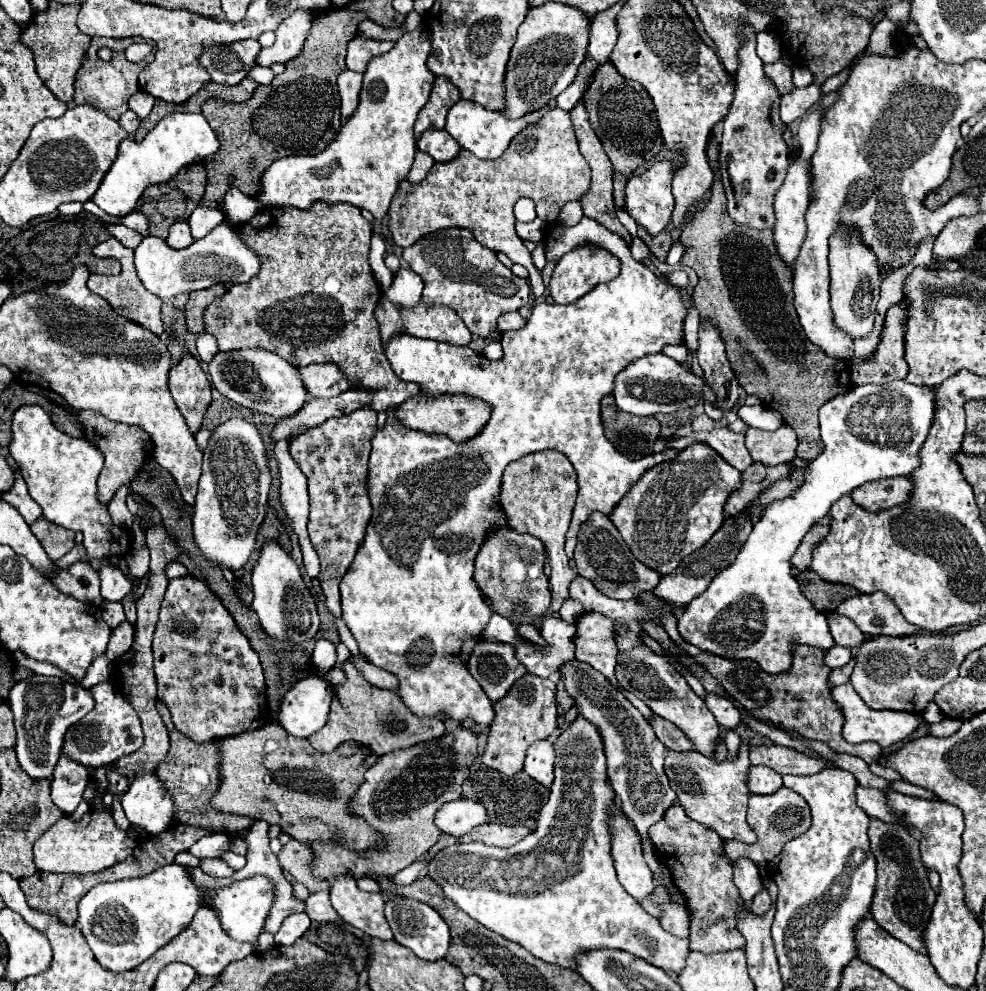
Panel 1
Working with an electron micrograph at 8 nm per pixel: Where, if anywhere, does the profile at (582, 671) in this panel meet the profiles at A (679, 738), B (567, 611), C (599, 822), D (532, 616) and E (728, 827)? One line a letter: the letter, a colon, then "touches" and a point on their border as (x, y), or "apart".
A: touches (656, 736)
B: apart
C: touches (603, 752)
D: apart
E: touches (668, 778)

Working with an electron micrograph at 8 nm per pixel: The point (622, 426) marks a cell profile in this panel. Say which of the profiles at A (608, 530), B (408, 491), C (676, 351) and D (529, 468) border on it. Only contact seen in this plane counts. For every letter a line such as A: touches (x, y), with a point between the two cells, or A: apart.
A: apart
B: touches (611, 441)
C: apart
D: apart

